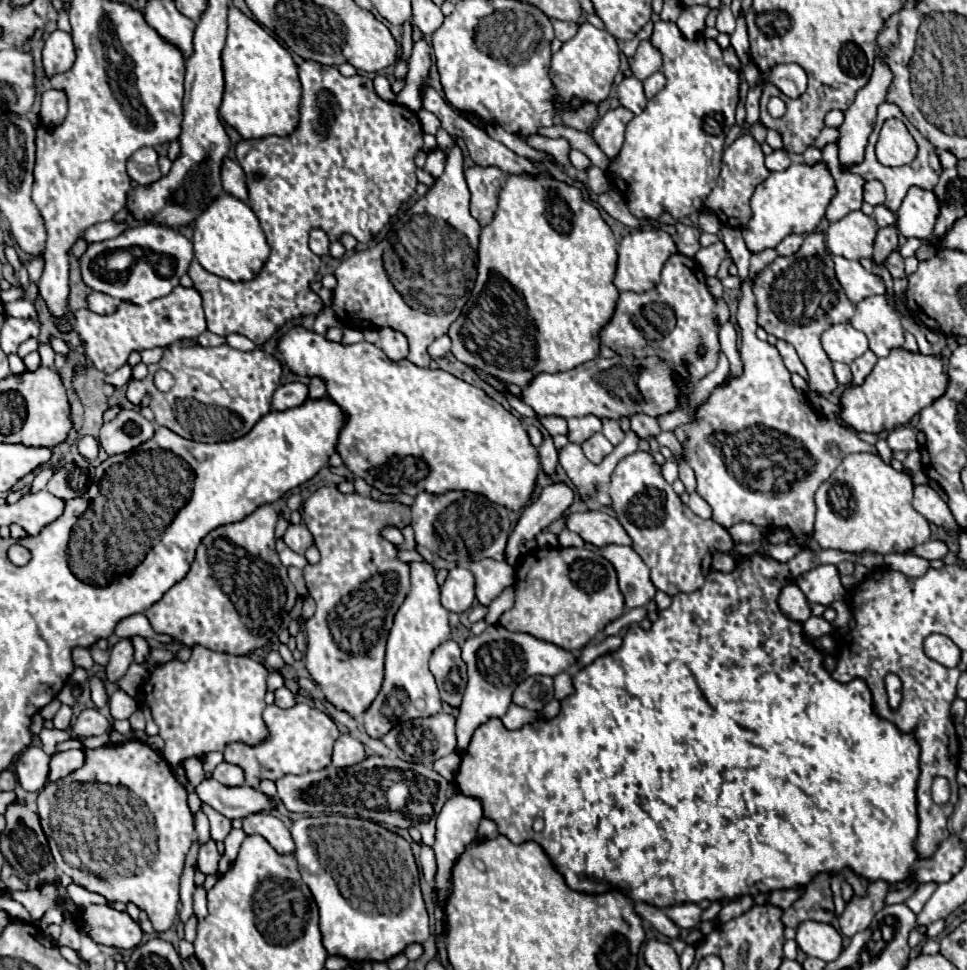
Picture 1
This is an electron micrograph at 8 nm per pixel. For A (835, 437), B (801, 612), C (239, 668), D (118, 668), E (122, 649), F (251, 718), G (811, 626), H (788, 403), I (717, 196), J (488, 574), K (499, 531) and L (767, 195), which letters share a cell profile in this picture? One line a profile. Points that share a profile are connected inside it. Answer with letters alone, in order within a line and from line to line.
A H
B
C F
D E
G
I
J
K
L

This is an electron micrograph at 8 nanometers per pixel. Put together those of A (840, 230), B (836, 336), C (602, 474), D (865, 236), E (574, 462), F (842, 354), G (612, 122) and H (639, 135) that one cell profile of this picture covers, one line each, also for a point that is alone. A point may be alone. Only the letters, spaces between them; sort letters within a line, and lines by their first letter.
A D
B F
C E
G
H

